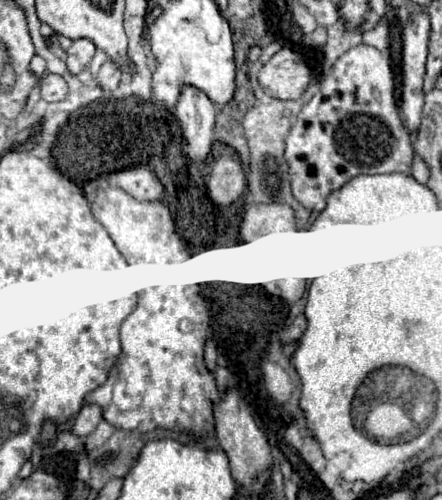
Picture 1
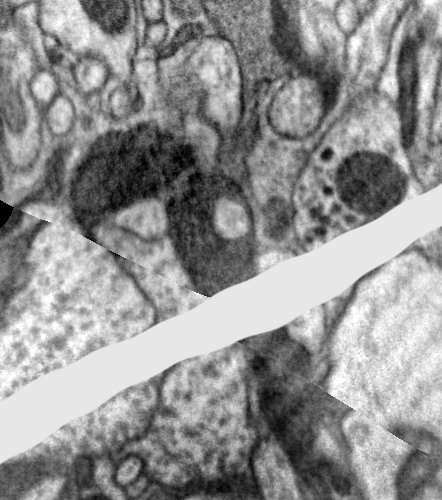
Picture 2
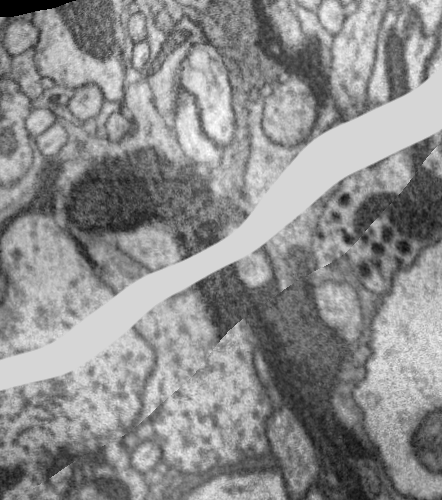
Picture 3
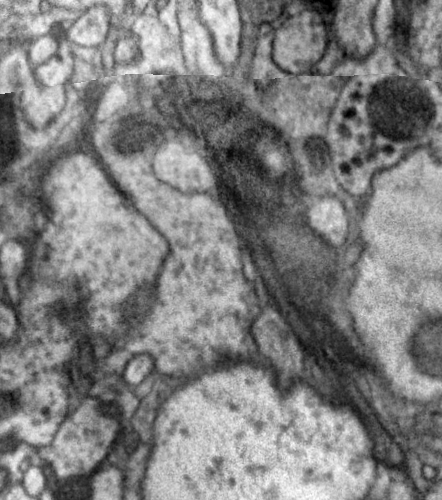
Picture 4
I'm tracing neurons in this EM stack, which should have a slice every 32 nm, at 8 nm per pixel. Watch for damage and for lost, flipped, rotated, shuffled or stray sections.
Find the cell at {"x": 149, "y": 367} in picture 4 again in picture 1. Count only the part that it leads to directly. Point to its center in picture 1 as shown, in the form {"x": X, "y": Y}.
{"x": 90, "y": 417}

